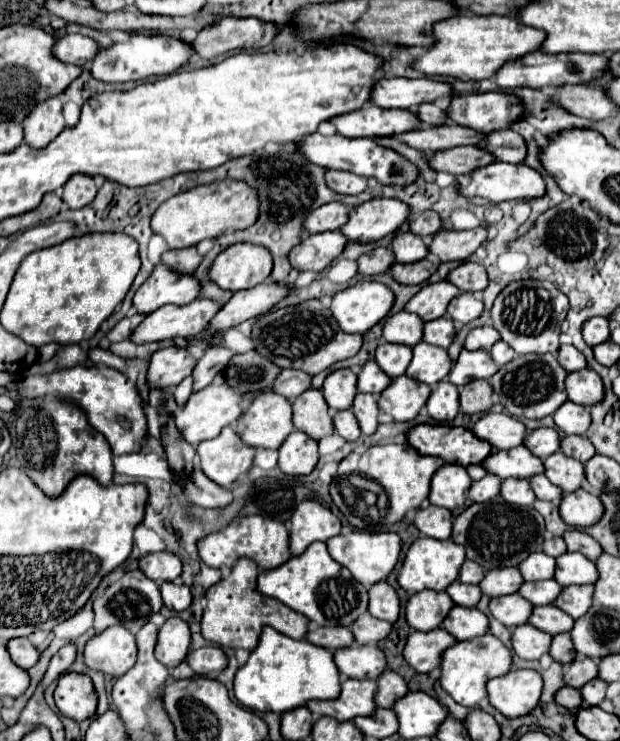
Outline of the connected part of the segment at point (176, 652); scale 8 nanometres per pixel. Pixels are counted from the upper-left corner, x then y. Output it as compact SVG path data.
M179 616L167 618L157 632L155 658L167 668L175 668L185 660L189 642L191 642L191 634L187 622L183 622Z

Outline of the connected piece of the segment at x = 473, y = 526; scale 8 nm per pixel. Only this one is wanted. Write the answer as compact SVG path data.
M497 496L465 508L453 522L451 538L465 546L469 560L481 564L485 570L491 570L501 566L517 566L531 552L541 550L545 540L545 524L543 516L531 506L515 506Z

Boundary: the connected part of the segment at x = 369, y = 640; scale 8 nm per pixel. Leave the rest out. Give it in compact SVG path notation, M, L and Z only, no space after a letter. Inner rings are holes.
M365 612L361 618L357 618L349 628L355 636L355 644L377 644L391 632L389 622L377 620L369 612Z

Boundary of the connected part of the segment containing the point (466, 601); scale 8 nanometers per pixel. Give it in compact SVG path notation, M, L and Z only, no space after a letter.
M455 580L445 592L451 596L451 600L457 606L475 606L481 598L481 588L479 586L469 586L469 584L463 584L459 580Z

